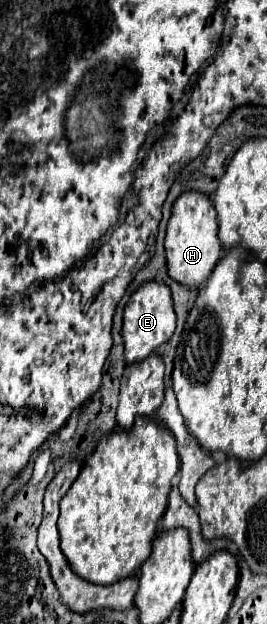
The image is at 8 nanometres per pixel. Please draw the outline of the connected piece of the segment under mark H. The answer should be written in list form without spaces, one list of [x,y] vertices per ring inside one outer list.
[[[188,191],[176,199],[164,241],[166,261],[168,261],[166,269],[174,281],[178,281],[180,285],[188,285],[190,289],[198,289],[208,281],[214,265],[222,257],[222,245],[216,237],[216,229],[218,229],[216,209],[208,195],[198,191]]]

